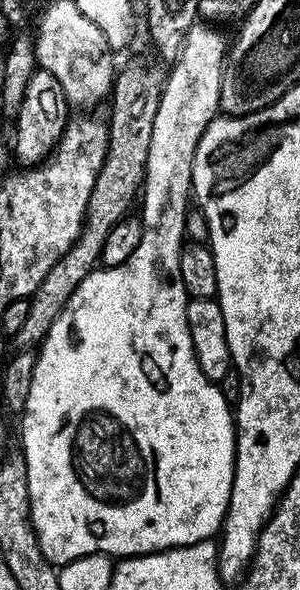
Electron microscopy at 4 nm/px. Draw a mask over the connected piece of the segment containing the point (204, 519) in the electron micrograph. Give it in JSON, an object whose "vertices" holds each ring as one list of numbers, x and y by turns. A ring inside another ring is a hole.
{"vertices":[[195,23,187,31,185,41,181,44,181,54,178,55,176,61,172,62,171,68,168,70,164,82,164,89,159,99,158,110,155,113,154,127,151,132,150,151,147,152,145,163,145,177,143,184,143,196,140,198,141,210,139,216,141,219,141,238,139,239,139,247,135,247,135,251,121,265,111,265,108,267,97,267,88,273,81,283,74,289,74,293,67,299,65,306,61,309,61,313,51,323,49,333,46,334,44,340,41,341,39,348,35,353,33,362,33,374,31,375,31,391,27,391,27,407,25,412,20,414,21,421,21,446,20,452,25,459,27,467,27,487,29,488,29,518,33,521,33,530,39,541,39,547,43,551,43,555,55,567,60,567,71,563,75,559,79,559,83,555,91,555,92,553,105,553,108,557,120,559,123,557,142,557,144,553,162,553,165,549,177,549,181,545,194,545,200,541,210,540,225,524,225,512,229,506,231,499,231,487,233,486,233,472,235,471,235,455,237,454,237,430,235,428,235,413,231,408,230,402,223,399,220,388,214,382,208,381,203,375,203,371,199,371,199,365,195,359,195,353,191,347,191,335,187,327,187,315,185,314,185,305,179,303,177,305,177,296,182,296,183,290,177,278,177,268,179,267,179,255,183,238,186,236,185,218,187,210,191,205,191,190,193,188,193,156,195,155,195,147,199,143,199,139,203,135,205,128,213,122,214,117,218,116,220,101,218,99,219,87,223,79,223,67,225,66,225,55,227,52,227,37,220,33,220,28,214,27,209,23]]}

